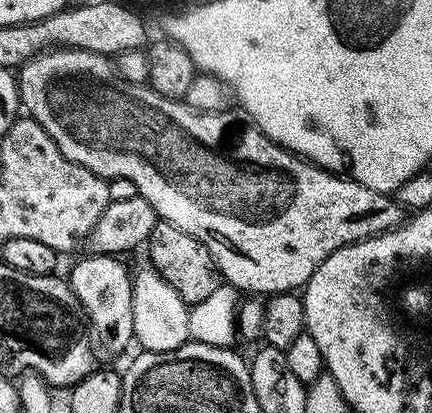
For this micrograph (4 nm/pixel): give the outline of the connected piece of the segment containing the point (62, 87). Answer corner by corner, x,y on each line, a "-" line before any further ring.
73,48
44,50
35,58
29,58
22,63
16,74
21,109
36,124
40,124
40,128
44,128
44,132
48,132
48,136
56,144
56,148
60,148
63,158
72,160
107,180
115,178
130,180
135,185
137,195
143,197
152,206
161,221
180,228
180,232
188,232
188,236
200,240
200,244
204,244
204,248
208,248
214,261
215,271
235,290
239,292
247,290
246,294
250,296
260,296
258,294
273,296
297,291
299,288
305,287
312,272
316,272
316,268
320,268
320,264
324,264
324,260
328,260
328,256
332,256
332,252
336,252
336,248
344,248
348,244
359,242
365,238
375,238
378,234
394,230
397,226
402,225
404,221
403,207
399,206
396,199
389,193
373,190
364,184
355,182
349,176
339,176
337,173
314,165
312,162
307,162
305,158
293,154
291,150
285,150
277,142
271,141
257,126
248,124
245,117
237,118
234,114
222,114
223,112
213,110
190,110
182,100
165,98
155,93
154,90
143,88
141,85
127,85
110,74
110,78
106,74
98,74
98,66
104,65
105,62
108,62
105,54

